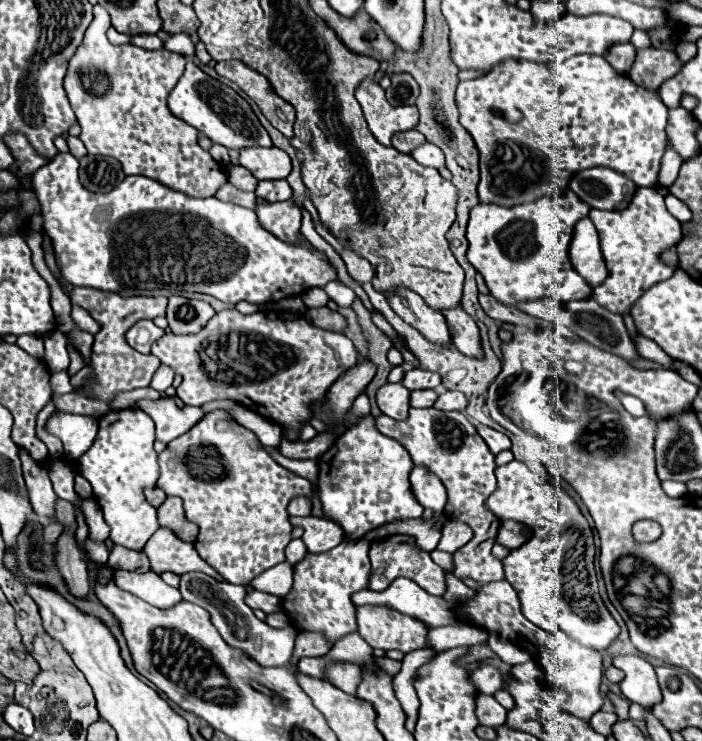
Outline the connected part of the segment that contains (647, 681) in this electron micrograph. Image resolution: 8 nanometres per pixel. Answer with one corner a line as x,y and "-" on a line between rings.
615,656
613,666
625,672
625,678
619,682
621,694
639,706
653,708
661,702
661,690
653,666
643,656

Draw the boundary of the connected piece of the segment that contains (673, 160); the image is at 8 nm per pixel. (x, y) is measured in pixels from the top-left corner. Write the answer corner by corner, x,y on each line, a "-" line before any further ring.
671,144
667,146
667,152
665,152
665,156
663,156
663,164
661,164
661,172
659,172
659,184
661,186
671,186
673,184
673,180
675,180
675,176
677,176
677,172
679,172
679,166
683,164
683,160
681,160
681,156
671,148

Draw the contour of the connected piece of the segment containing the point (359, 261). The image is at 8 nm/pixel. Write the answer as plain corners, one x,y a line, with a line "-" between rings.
343,250
341,258
345,260
345,264
347,264
347,272
351,274
351,278
355,278
359,284
372,280
373,268
365,258
353,254
351,250

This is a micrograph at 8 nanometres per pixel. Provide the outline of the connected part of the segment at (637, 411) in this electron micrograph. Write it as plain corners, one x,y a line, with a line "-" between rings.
623,396
621,402
623,402
625,410
627,410
631,416
643,416
643,414
645,414
645,408
643,408
641,400
637,400
637,398
633,398
633,396

